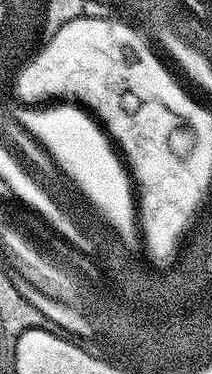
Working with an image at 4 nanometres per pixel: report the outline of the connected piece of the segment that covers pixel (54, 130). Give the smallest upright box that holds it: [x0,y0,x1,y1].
[18,103,142,243]

